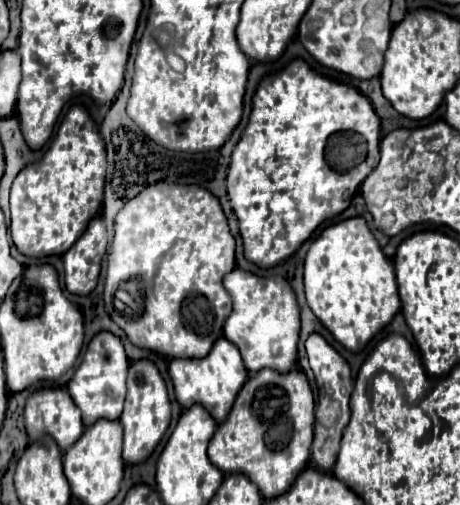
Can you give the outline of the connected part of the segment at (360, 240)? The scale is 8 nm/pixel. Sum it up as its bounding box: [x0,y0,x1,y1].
[304,216,400,352]

